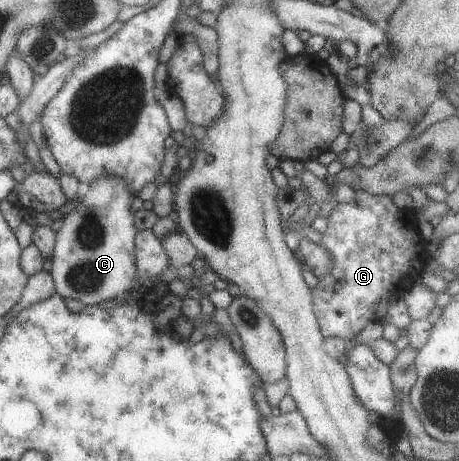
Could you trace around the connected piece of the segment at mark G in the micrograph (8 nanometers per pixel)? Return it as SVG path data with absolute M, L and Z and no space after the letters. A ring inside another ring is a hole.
M354 189L354 198L350 202L341 202L332 210L332 214L328 215L329 226L322 233L321 244L327 251L329 251L332 257L332 269L321 276L317 280L317 285L310 289L312 295L312 307L317 318L319 329L321 330L322 336L326 337L338 337L345 343L351 338L357 337L361 330L371 321L381 321L385 318L387 308L391 305L391 301L397 301L399 297L404 297L404 293L412 288L412 285L417 283L416 280L419 278L424 266L426 259L427 244L428 242L422 239L418 233L418 220L415 216L415 212L411 208L397 208L393 202L393 197L389 194L374 194L362 189Z

